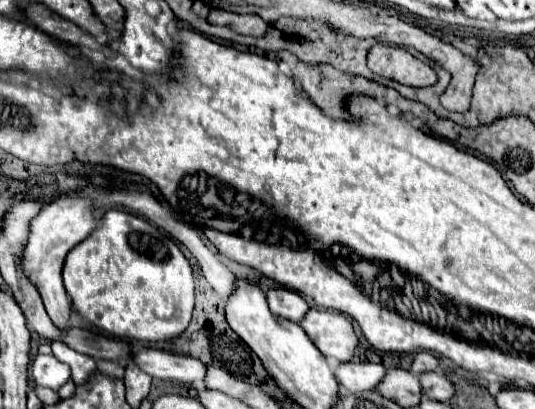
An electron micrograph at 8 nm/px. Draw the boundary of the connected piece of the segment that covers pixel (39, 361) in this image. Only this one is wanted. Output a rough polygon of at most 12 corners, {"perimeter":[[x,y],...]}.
{"perimeter":[[36,355],[32,379],[58,391],[70,379],[70,367],[54,355]]}

